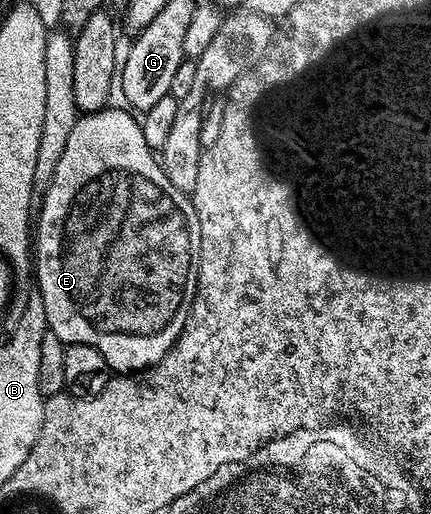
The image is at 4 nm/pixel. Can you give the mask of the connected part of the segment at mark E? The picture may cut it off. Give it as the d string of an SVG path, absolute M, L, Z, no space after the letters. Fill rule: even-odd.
M105 108L95 110L93 114L84 114L76 121L74 132L70 132L70 140L66 140L66 148L58 159L58 166L54 168L48 190L42 195L41 202L44 203L40 206L40 219L34 222L34 282L36 286L40 285L37 286L38 293L42 296L48 330L69 346L90 344L90 348L98 348L98 352L106 356L109 371L121 375L147 371L163 360L166 352L178 340L196 295L200 263L200 229L192 199L185 191L174 188L170 180L166 180L166 172L160 167L157 155L146 144L140 122L131 116L128 110Z

